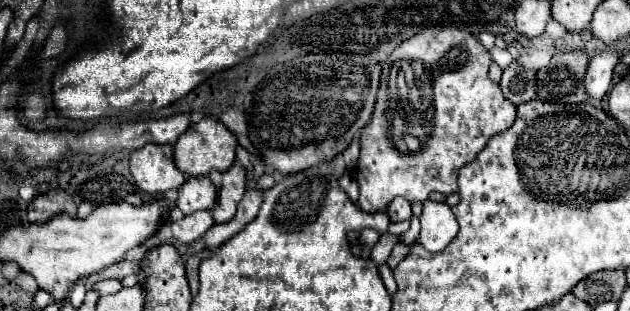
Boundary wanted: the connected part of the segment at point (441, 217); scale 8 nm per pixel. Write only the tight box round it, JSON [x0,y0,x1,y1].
[419,202,457,252]

